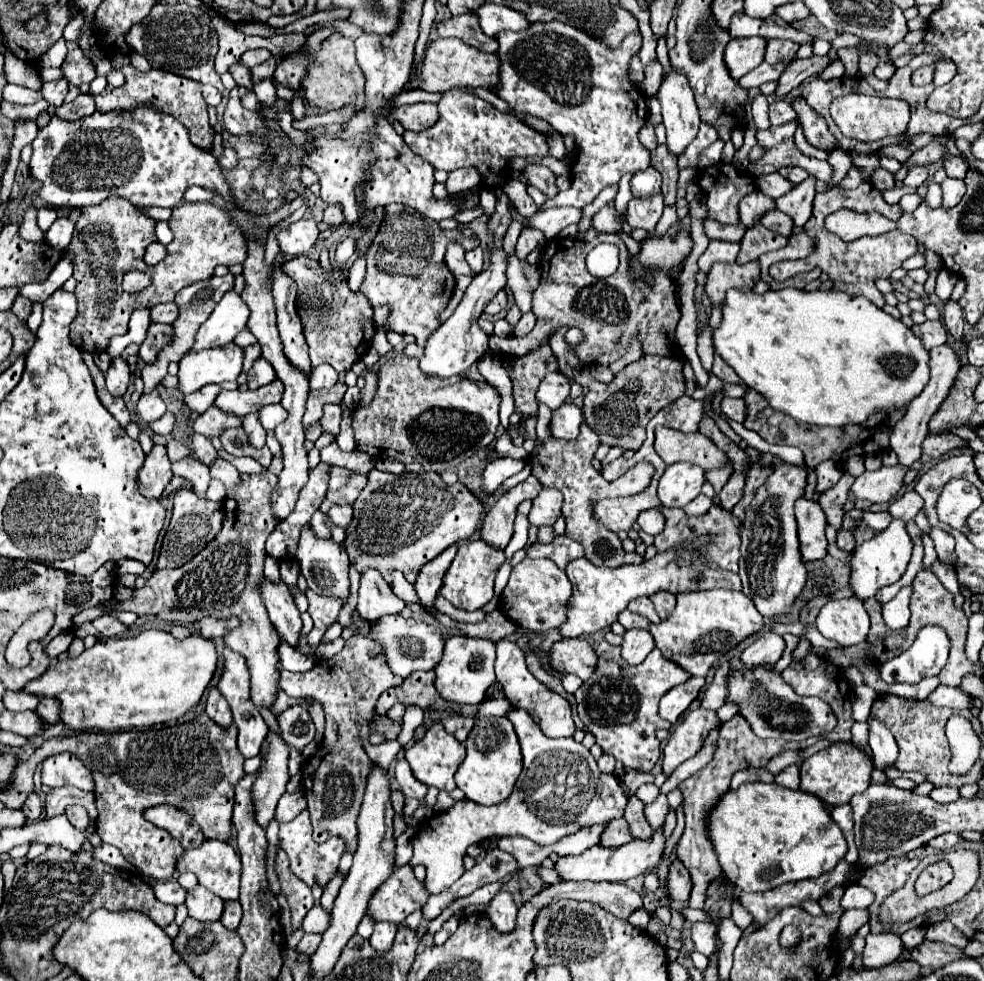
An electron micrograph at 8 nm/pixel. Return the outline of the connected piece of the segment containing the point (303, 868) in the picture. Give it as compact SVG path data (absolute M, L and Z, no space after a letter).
M306 809L294 821L288 821L288 823L280 825L280 841L282 841L284 851L290 857L290 869L292 869L292 873L296 877L300 877L304 883L308 883L310 887L314 883L326 885L328 879L336 873L338 861L340 861L340 857L344 853L344 841L340 841L340 837L330 837L324 843L316 843L314 841L314 837L312 837L312 825L310 825Z

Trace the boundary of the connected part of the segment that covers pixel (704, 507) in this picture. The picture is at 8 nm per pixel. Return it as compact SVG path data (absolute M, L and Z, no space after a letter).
M698 495L694 501L690 501L690 503L684 507L684 511L686 511L686 515L696 517L696 515L704 515L712 505L714 505L714 503L712 503L710 497L706 497L706 495Z

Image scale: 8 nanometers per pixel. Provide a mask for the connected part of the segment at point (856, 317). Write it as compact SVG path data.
M784 287L764 295L730 289L722 325L714 331L714 349L728 361L744 385L764 395L772 409L810 425L860 425L874 413L898 411L910 405L930 379L930 353L900 319L884 313L864 297L852 297L834 289L802 291Z

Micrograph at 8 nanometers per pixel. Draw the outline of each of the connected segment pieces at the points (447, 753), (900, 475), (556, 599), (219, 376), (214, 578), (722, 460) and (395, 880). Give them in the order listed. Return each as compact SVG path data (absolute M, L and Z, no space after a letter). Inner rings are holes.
M436 721L412 747L406 751L406 759L412 767L412 773L418 781L428 787L438 787L444 791L454 791L454 773L458 765L464 761L466 749L458 743L450 733L446 733L444 725Z
M918 460L911 467L894 465L894 467L880 467L878 471L864 471L856 477L852 485L852 493L856 499L868 499L870 503L886 503L904 485L904 475L911 469L919 471L922 463Z
M522 559L510 573L508 585L500 595L500 611L524 629L546 633L550 629L558 629L564 623L568 613L568 601L572 597L572 583L566 573L550 559Z
M228 343L214 349L204 349L200 353L188 353L180 359L180 391L194 393L208 383L236 381L242 371L244 349L236 343Z
M258 473L258 475L242 475L242 485L236 487L226 495L224 509L226 509L226 521L222 531L216 535L214 541L210 541L192 561L178 569L162 569L156 571L142 589L136 589L134 597L128 601L120 601L116 605L116 611L134 611L136 615L160 615L168 623L182 623L190 625L198 621L198 617L216 617L216 619L228 619L230 615L238 615L242 619L242 625L236 631L230 631L224 635L224 643L228 649L244 655L246 665L250 669L250 693L252 703L256 709L272 709L276 701L276 685L280 681L280 657L278 655L278 633L272 627L268 613L264 609L258 583L262 579L262 565L264 565L264 543L268 535L276 527L276 519L272 513L272 489L276 485L276 475L272 473Z
M656 427L654 449L666 465L688 461L700 465L704 471L712 471L712 469L722 469L728 463L724 451L720 451L702 433L680 433L670 427ZM676 455L686 455L686 457L676 459Z
M404 865L378 887L368 903L368 915L376 921L402 923L410 913L422 909L428 897L426 885L414 877L410 865Z

